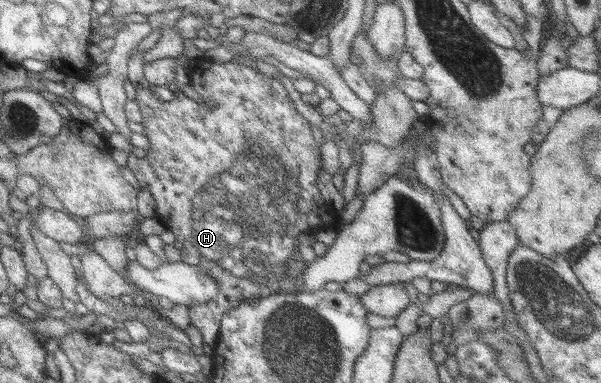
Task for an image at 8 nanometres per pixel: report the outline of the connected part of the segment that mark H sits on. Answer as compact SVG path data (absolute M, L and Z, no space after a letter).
M207 56L200 59L192 58L185 68L192 91L196 92L202 99L200 104L188 99L181 92L174 92L170 101L163 102L146 88L134 89L136 92L134 101L142 117L140 121L142 137L146 137L148 143L150 143L150 149L141 159L129 155L126 160L126 167L130 169L130 172L136 178L138 186L146 190L152 197L155 218L165 229L168 229L168 233L173 234L176 241L182 243L182 247L179 249L180 261L188 265L197 265L217 285L216 293L213 298L205 301L206 305L202 302L187 307L189 325L198 330L204 343L213 347L218 335L218 321L221 321L223 313L227 309L240 305L244 300L266 297L272 294L292 293L296 292L297 289L301 289L301 275L307 263L302 261L298 253L299 232L312 234L321 228L330 228L337 219L338 212L328 208L326 201L318 192L316 178L322 169L318 146L316 146L311 136L309 123L297 113L280 81L271 77L260 76L256 70L250 71L250 69L245 68L244 65L241 66L239 63L222 65L209 60Z

